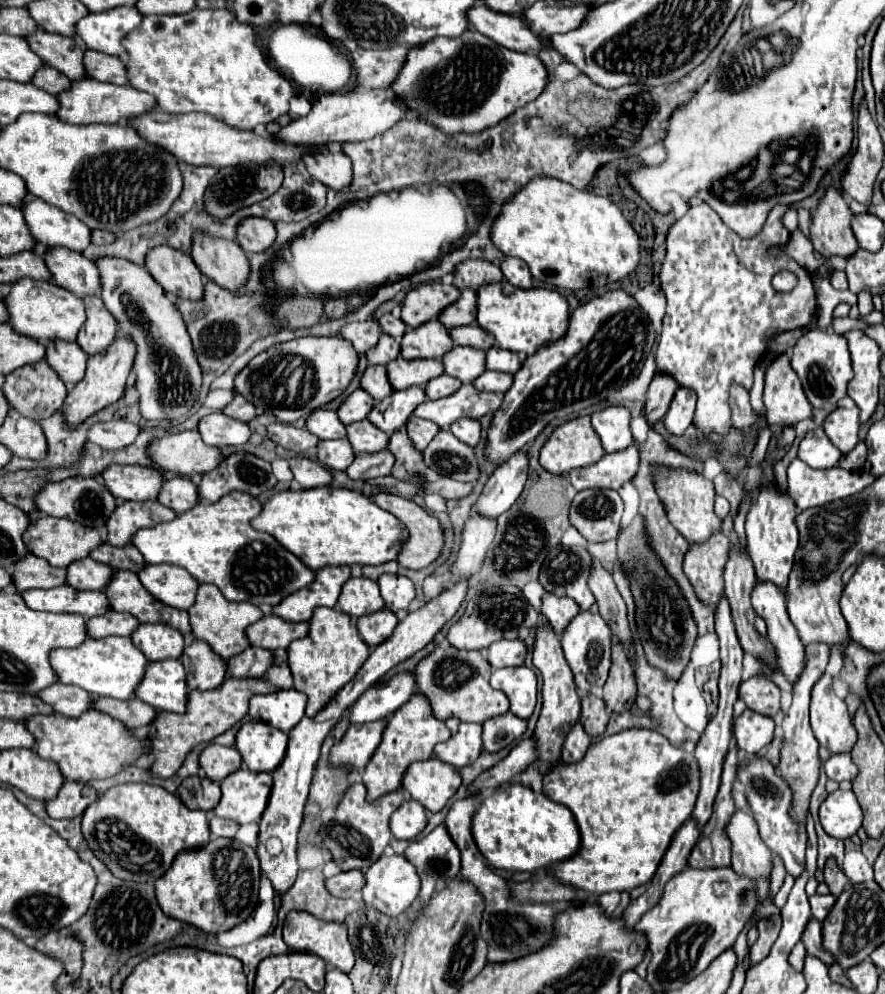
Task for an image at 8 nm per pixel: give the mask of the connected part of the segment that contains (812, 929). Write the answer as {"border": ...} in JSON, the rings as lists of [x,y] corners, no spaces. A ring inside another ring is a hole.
{"border":[[[811,918],[803,930],[801,942],[805,944],[805,950],[809,956],[817,956],[825,964],[833,964],[833,958],[821,948],[821,922],[817,918]]]}

